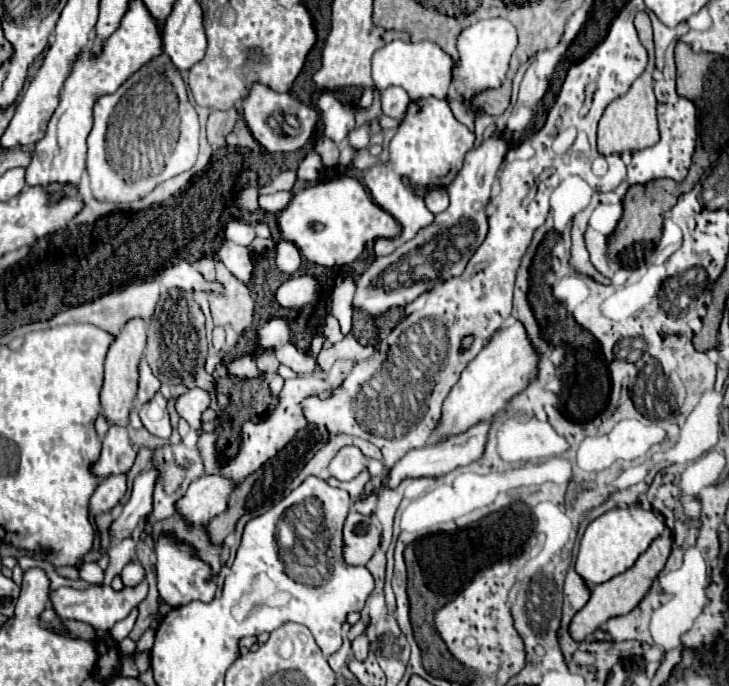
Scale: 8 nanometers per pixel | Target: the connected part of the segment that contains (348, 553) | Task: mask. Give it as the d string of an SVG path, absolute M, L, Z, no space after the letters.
M351 509L343 527L343 539L345 561L349 565L365 565L379 547L381 529L373 521L373 517L361 515L355 509Z

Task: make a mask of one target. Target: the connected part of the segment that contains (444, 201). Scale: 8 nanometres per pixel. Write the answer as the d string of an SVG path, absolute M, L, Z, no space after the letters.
M435 189L435 191L427 193L425 203L427 203L427 209L429 209L431 213L441 213L441 211L445 211L447 205L449 205L447 191L445 191L445 189Z

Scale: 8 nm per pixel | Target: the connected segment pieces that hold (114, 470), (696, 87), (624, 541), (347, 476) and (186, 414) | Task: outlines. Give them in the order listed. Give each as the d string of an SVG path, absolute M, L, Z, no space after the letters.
M109 427L99 459L89 467L91 475L107 479L107 475L125 475L135 461L127 427Z
M677 41L675 63L679 93L691 97L691 101L699 101L701 97L705 97L705 81L707 73L711 73L711 53L695 53L691 45Z
M641 507L611 509L587 525L585 535L581 539L575 569L587 583L593 585L605 583L611 577L627 571L639 559L639 555L647 551L651 541L657 539L663 531L665 531L665 523L653 511L645 511Z
M343 447L329 463L329 473L339 481L351 481L365 469L365 455L357 447Z
M189 389L177 399L177 413L193 427L201 427L201 413L209 407L209 393L203 389Z

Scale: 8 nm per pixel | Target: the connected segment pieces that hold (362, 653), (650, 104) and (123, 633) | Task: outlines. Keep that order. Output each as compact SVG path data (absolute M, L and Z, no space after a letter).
M361 635L353 641L353 653L355 653L355 659L357 661L365 661L367 659L367 653L369 653L369 643L367 643L367 637Z
M637 13L635 15L635 29L639 33L639 39L643 47L649 51L649 65L643 71L641 77L637 77L631 85L631 89L611 101L599 121L599 131L597 131L597 147L601 155L611 155L611 153L623 153L623 151L637 151L651 147L659 141L659 129L657 129L657 115L655 115L655 95L653 95L653 69L655 69L655 55L653 55L653 29L647 13Z
M131 609L131 613L125 617L125 619L121 619L121 621L117 621L113 627L111 627L111 637L119 643L121 639L125 639L127 635L129 635L129 631L133 629L133 623L135 623L135 619L137 619L137 609Z

